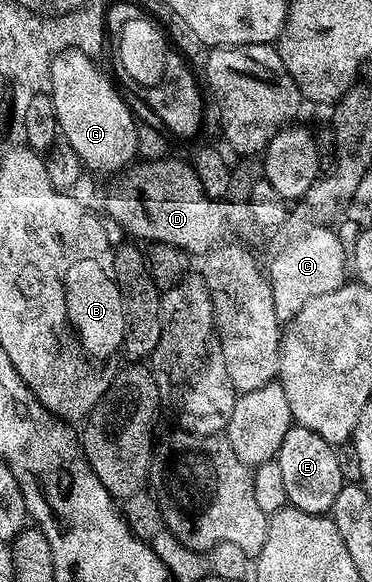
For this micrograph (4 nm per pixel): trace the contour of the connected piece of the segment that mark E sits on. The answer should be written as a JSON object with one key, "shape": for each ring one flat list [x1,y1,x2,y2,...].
{"shape":[[295,423,290,426,288,435,284,435,284,443,280,443,276,459,280,463,284,488,288,490,289,504,300,511,329,514,332,503,344,484,337,448,320,439,316,431,308,431,308,427]]}

